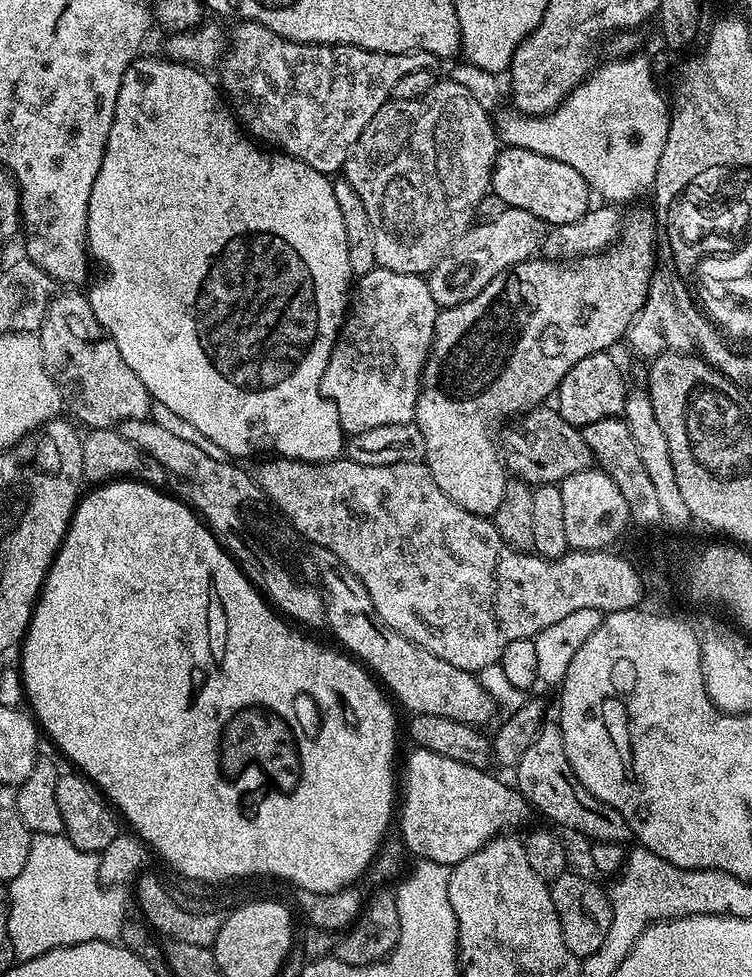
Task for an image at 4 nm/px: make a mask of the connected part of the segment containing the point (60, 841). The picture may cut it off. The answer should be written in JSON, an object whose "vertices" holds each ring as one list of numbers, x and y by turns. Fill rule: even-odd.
{"vertices":[[61,834,33,835,30,855,18,878,7,885,8,890,8,933,12,955,17,961,38,958,55,948,71,944,85,944,95,940,119,941,120,931,126,919,124,892,120,886,105,886,98,876,98,856,94,852,83,852]]}

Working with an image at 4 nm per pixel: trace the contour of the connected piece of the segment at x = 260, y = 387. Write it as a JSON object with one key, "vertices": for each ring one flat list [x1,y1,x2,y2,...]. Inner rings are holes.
{"vertices":[[141,55,133,60,132,65,126,70,126,74,122,78,120,97,114,110,114,122,110,126,110,134,104,147,102,170,98,170,98,178,94,178,94,190,90,190,87,245,91,259,95,263,97,260,104,267,104,277,92,289,87,289,86,295,90,306,94,310,98,322,103,326,105,333,114,342,114,346,118,346,118,354,122,354,126,366,130,366,130,370,134,370,134,374,138,374,138,378,142,378,142,386,146,386,148,395,152,397,153,401,163,404,174,414,178,414,180,418,190,422,210,442,214,442,215,446,220,447,224,451,225,457,240,458,236,456,252,456,255,452,268,452,264,454,271,454,273,457,285,460,301,460,311,464,324,464,328,460,339,460,346,448,346,434,340,429,338,410,333,406,332,401,321,392,320,383,322,382,322,374,330,362,332,347,336,345,336,336,340,332,340,325,343,324,348,311,350,289,353,287,354,277,350,270,350,258,346,251,346,226,342,223,342,214,338,211,338,201,334,199,332,180,325,173,306,166,306,162,296,160,293,156,285,156,279,150,269,150,267,147,249,139,245,129,238,123,231,107,226,103,221,89,215,83,212,85,204,77,207,75,201,69,191,64,181,64,157,56]]}

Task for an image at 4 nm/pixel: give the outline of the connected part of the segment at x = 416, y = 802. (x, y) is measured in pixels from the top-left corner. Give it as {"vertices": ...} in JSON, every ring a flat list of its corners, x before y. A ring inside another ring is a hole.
{"vertices":[[413,747,411,751,408,761,402,764,398,835,413,857,458,865,494,837,516,830,530,813,529,801,523,794,511,783,495,780,491,771,454,762,454,758,434,754,429,748]]}

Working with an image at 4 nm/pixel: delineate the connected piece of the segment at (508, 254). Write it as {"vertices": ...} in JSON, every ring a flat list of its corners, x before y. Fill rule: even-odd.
{"vertices":[[507,207,504,214,493,220,473,223,446,250,446,254,427,273,430,294,440,308,461,304,465,299,474,298,502,270,523,260,533,259,541,251,546,235,544,221,538,219,530,210]]}

